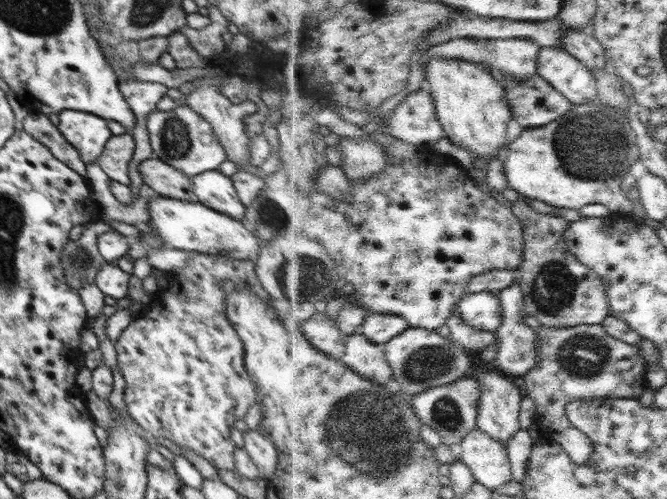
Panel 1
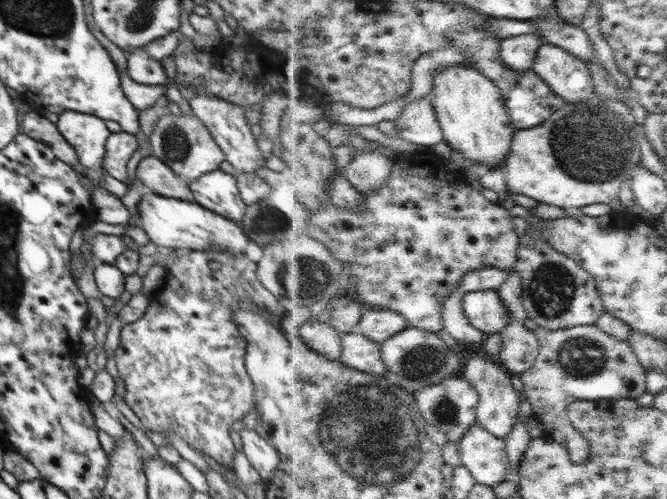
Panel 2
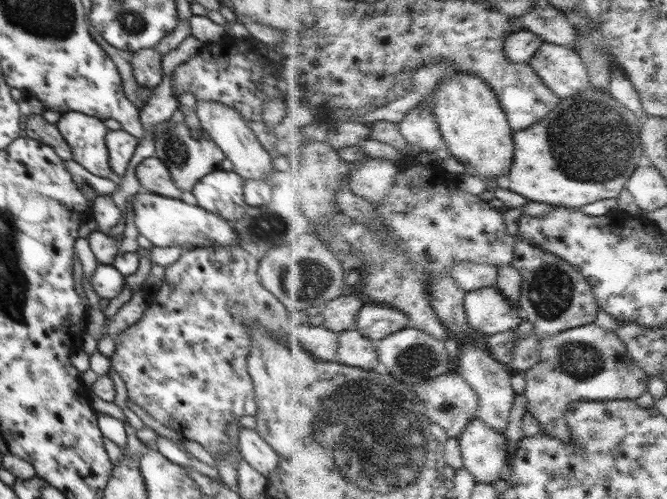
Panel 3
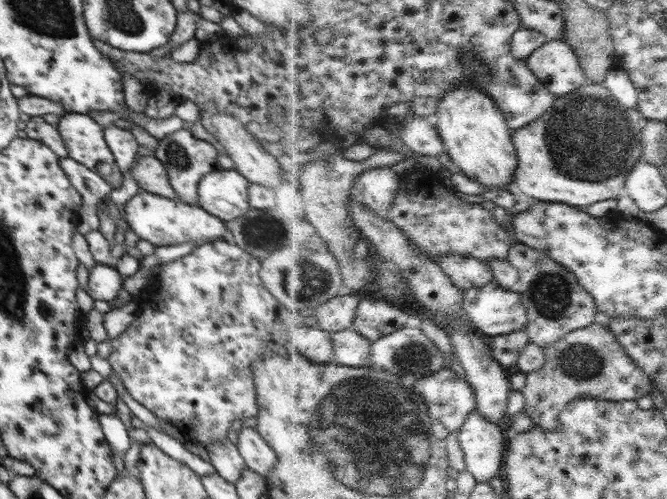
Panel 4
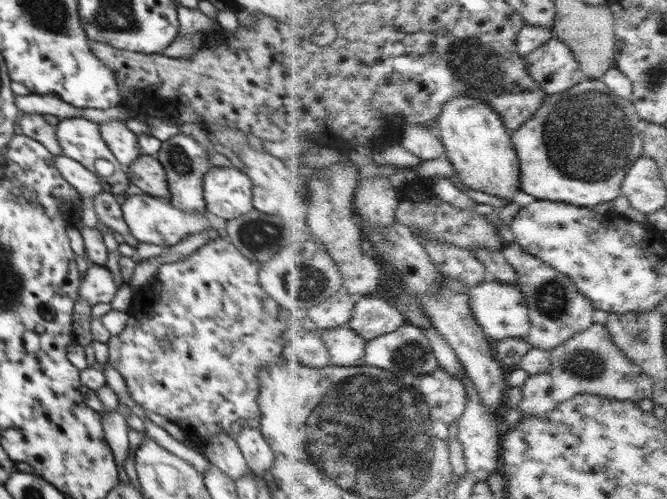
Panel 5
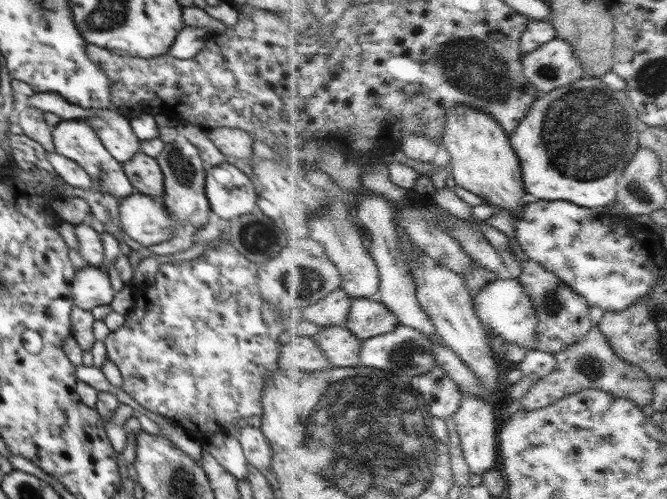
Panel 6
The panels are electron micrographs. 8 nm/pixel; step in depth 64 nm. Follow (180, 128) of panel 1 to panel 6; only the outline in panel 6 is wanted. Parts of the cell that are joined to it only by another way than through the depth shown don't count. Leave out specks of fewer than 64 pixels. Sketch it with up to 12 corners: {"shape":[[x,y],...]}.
{"shape":[[182,135],[155,159],[160,200],[178,219],[170,240],[149,246],[170,256],[193,246],[208,224],[207,165]]}

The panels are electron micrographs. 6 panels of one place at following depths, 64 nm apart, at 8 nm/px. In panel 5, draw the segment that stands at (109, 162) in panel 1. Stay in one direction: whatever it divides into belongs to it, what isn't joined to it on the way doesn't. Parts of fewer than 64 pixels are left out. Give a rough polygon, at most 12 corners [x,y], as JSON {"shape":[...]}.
{"shape":[[118,120],[102,139],[126,169],[141,154],[138,136]]}

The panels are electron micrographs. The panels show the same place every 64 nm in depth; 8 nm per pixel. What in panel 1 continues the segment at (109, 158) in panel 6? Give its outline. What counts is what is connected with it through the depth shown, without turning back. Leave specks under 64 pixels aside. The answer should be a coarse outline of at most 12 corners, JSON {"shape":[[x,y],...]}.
{"shape":[[88,112],[59,113],[58,131],[84,163],[97,161],[112,134]]}

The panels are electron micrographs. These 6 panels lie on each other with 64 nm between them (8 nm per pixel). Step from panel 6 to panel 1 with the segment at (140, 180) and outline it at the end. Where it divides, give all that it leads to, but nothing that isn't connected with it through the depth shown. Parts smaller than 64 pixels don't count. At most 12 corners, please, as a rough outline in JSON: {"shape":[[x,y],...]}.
{"shape":[[158,157],[141,161],[158,196],[199,202],[189,177]]}

